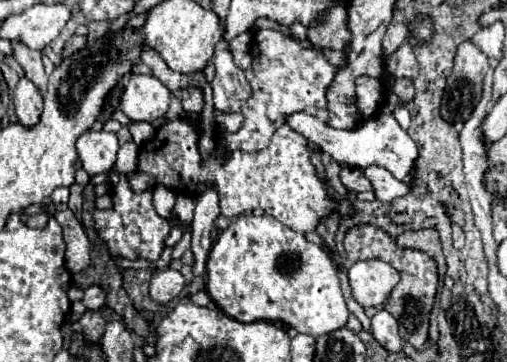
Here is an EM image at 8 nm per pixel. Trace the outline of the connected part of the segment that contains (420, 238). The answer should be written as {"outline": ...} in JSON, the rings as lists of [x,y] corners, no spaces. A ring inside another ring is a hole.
{"outline":[[[431,228],[425,230],[407,230],[401,236],[397,236],[397,246],[401,248],[415,248],[421,252],[427,252],[439,268],[439,276],[445,274],[445,256],[441,252],[441,240],[439,234]]]}

